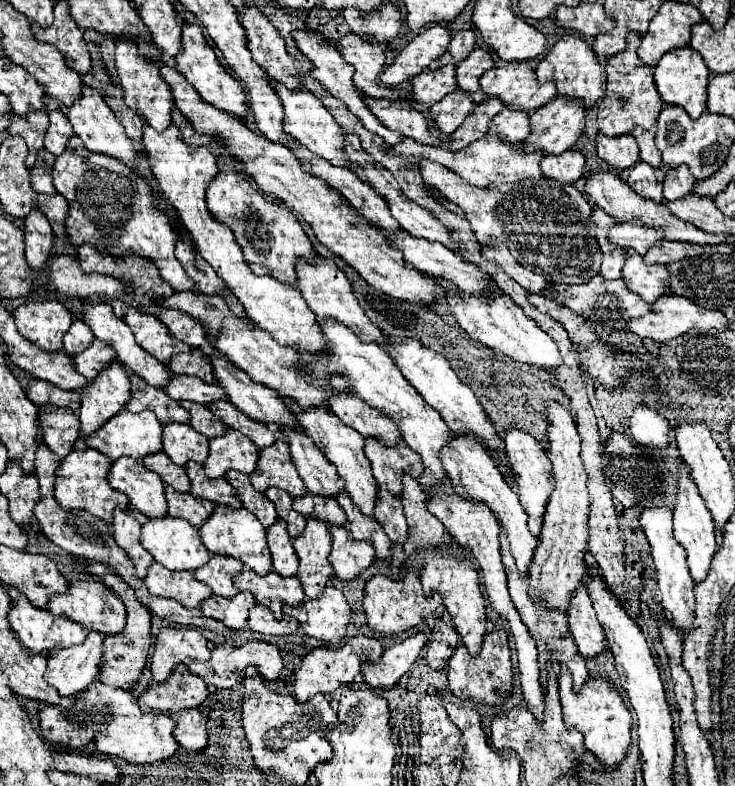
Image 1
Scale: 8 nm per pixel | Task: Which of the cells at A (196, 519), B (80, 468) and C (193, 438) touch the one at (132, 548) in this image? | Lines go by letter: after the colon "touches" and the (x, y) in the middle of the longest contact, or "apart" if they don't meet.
A: apart
B: touches (120, 508)
C: apart

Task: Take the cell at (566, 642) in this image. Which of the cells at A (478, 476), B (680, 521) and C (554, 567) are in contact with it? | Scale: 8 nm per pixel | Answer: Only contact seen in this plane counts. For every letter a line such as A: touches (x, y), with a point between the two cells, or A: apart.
A: touches (510, 551)
B: apart
C: touches (542, 599)

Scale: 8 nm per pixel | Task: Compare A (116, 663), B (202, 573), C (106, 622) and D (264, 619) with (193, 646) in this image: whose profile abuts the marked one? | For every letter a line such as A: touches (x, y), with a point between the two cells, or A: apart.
A: touches (149, 652)
B: apart
C: apart
D: apart

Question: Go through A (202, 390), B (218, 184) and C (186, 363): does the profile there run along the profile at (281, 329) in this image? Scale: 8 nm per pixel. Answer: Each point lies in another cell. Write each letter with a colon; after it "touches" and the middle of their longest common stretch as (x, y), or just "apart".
A: apart
B: touches (236, 240)
C: apart

